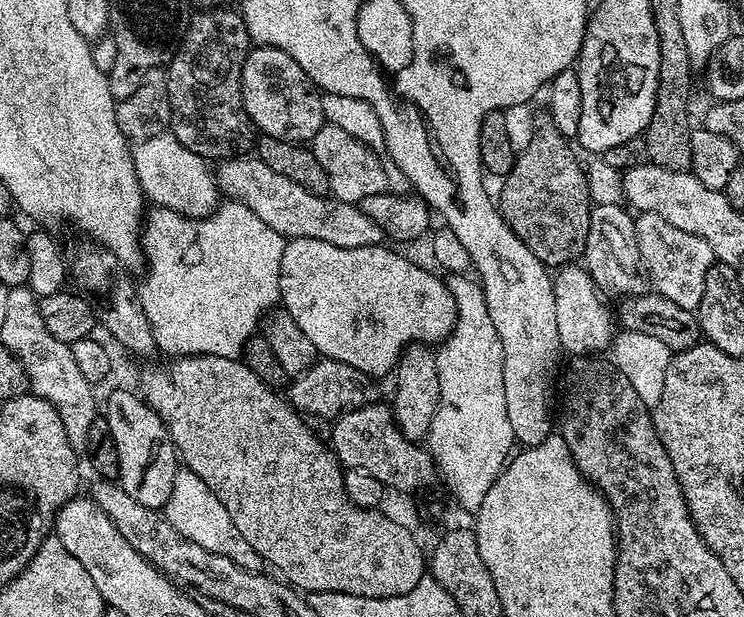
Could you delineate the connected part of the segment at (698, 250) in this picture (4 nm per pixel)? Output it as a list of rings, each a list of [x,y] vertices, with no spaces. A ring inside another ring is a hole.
[[[642,212],[635,221],[640,263],[648,273],[651,287],[677,306],[696,312],[702,302],[702,289],[706,286],[706,270],[710,270],[714,262],[709,244],[702,242],[698,234],[686,234],[686,230],[670,226],[670,222],[658,214]]]

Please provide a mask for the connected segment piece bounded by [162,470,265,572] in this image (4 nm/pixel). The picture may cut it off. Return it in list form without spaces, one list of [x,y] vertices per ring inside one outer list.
[[[191,470],[177,471],[174,490],[170,490],[170,498],[164,503],[162,511],[170,526],[174,526],[182,538],[198,542],[198,546],[214,554],[222,554],[222,558],[230,558],[230,562],[242,566],[242,570],[259,572],[265,567],[263,558],[252,549],[250,542],[238,534],[238,526],[234,526],[230,514],[226,514],[226,506],[218,502],[214,490],[210,490],[210,486],[206,486],[206,482],[202,482],[202,478]]]

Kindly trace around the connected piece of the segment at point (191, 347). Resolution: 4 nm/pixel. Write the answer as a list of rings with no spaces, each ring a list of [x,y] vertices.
[[[228,200],[221,203],[213,212],[203,218],[195,216],[183,216],[169,208],[158,208],[155,206],[147,209],[142,221],[140,233],[140,246],[142,249],[143,267],[148,267],[144,272],[144,281],[138,284],[138,299],[146,318],[150,322],[150,330],[154,334],[154,342],[161,353],[170,352],[170,356],[179,358],[182,356],[230,356],[239,357],[244,351],[245,344],[257,335],[265,315],[277,307],[280,300],[280,263],[286,240],[278,234],[278,230],[270,230],[254,210],[237,200]]]

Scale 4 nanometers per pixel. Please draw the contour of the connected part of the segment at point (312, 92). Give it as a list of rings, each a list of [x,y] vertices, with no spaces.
[[[253,47],[244,60],[240,85],[246,114],[263,135],[282,138],[291,144],[304,144],[312,141],[314,134],[318,134],[326,122],[320,101],[321,93],[304,73],[302,66],[298,66],[298,62],[286,54],[286,50]]]

